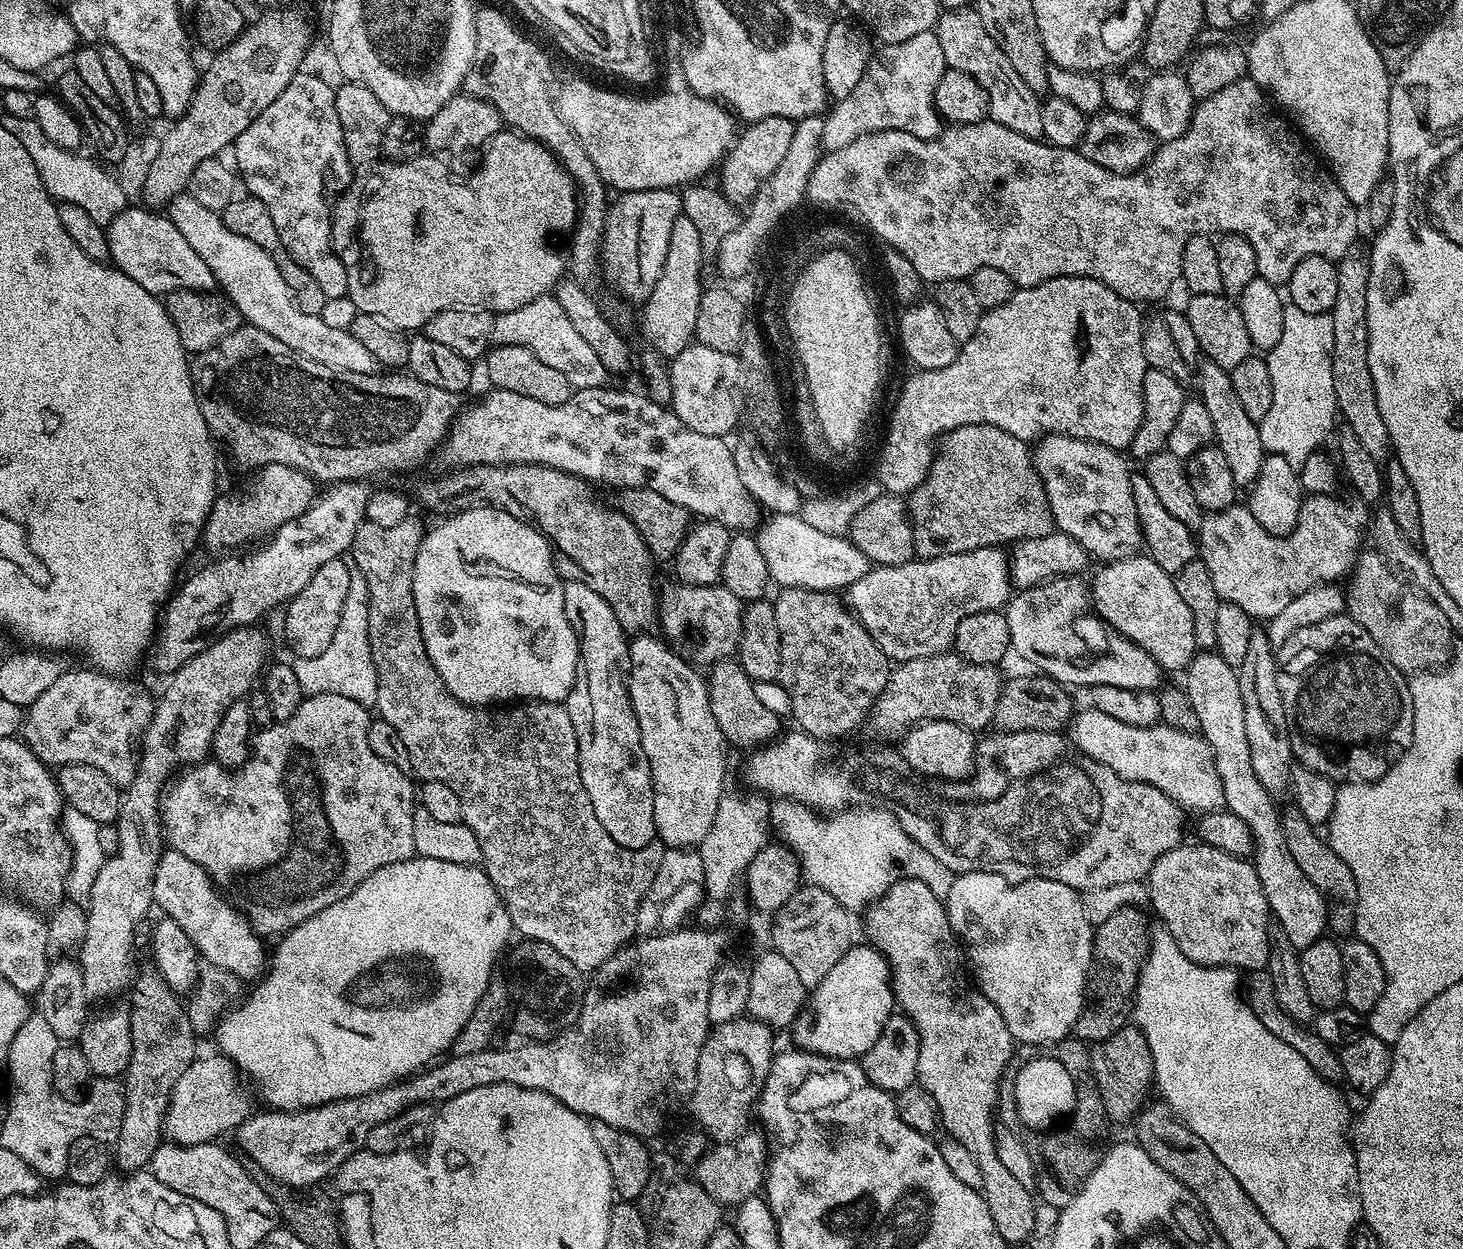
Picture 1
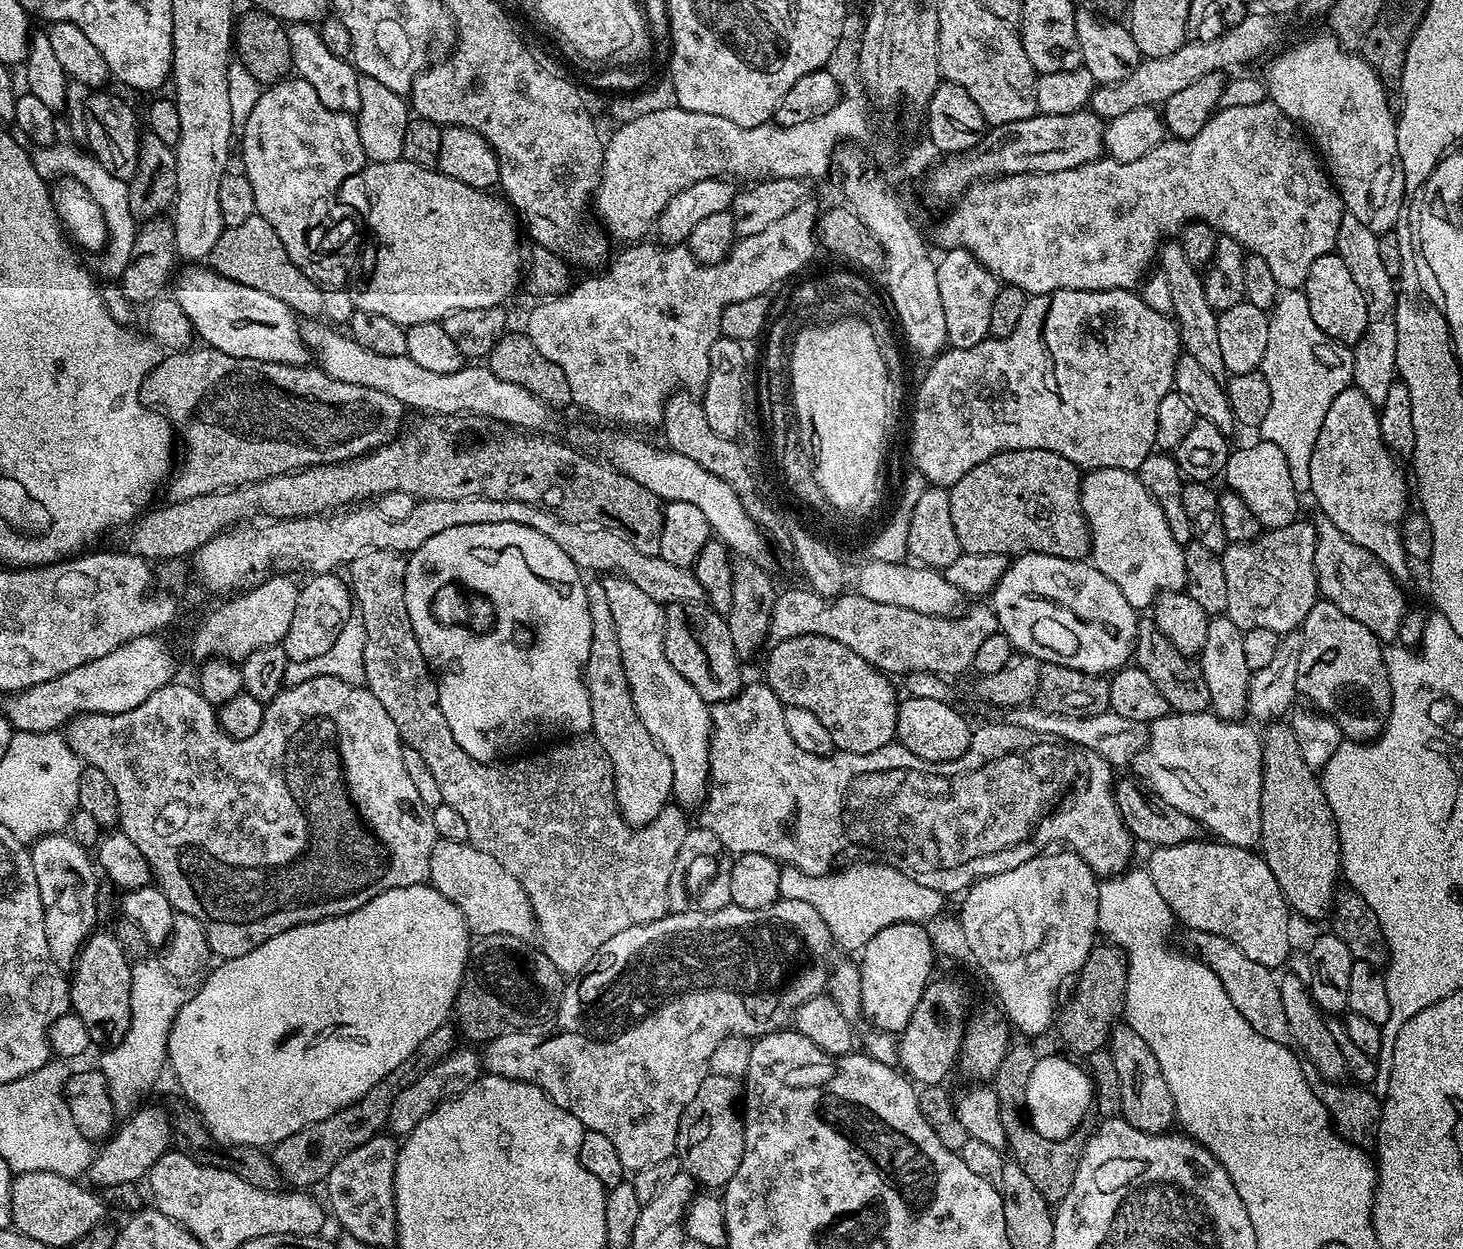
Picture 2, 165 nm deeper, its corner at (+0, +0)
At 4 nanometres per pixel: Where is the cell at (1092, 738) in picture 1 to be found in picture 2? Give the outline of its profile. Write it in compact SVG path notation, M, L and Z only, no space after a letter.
M1211 711L1181 712L1158 718L1147 729L1146 743L1131 759L1130 768L1158 798L1162 798L1162 802L1182 810L1182 814L1190 814L1190 818L1200 823L1201 829L1208 831L1209 828L1217 841L1255 849L1260 842L1261 733L1242 723L1221 720Z

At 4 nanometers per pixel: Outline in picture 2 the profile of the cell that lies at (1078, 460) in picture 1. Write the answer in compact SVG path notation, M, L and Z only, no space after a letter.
M1117 468L1085 471L1080 481L1080 509L1092 534L1090 562L1122 590L1132 608L1147 609L1160 593L1185 587L1184 548L1170 534L1166 514L1136 472Z

